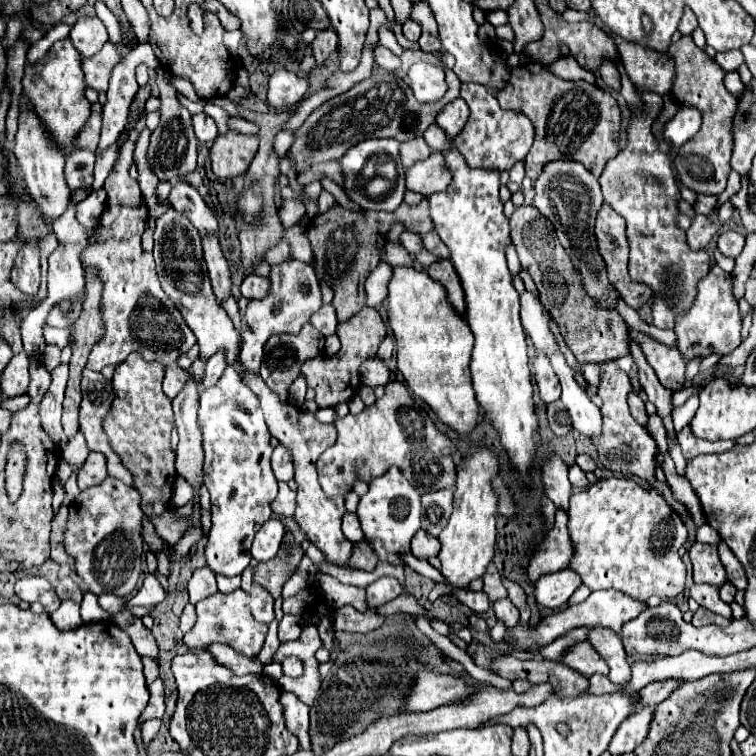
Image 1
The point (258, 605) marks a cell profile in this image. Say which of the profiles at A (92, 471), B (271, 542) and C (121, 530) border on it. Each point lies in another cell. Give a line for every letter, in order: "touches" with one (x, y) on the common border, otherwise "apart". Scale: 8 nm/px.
A: apart
B: apart
C: apart

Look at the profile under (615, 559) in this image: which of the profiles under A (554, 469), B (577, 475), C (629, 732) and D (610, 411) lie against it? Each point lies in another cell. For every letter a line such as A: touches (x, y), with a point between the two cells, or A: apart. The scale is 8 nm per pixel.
A: touches (569, 501)
B: touches (583, 488)
C: apart
D: touches (617, 474)

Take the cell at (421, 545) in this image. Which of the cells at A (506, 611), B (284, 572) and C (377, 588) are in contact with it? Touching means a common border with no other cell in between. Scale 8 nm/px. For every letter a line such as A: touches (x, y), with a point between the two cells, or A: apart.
A: apart
B: apart
C: apart

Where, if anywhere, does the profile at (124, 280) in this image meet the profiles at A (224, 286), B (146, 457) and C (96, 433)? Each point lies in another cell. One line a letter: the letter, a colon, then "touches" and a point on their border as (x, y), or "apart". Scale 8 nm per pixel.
A: apart
B: touches (142, 358)
C: touches (92, 370)

